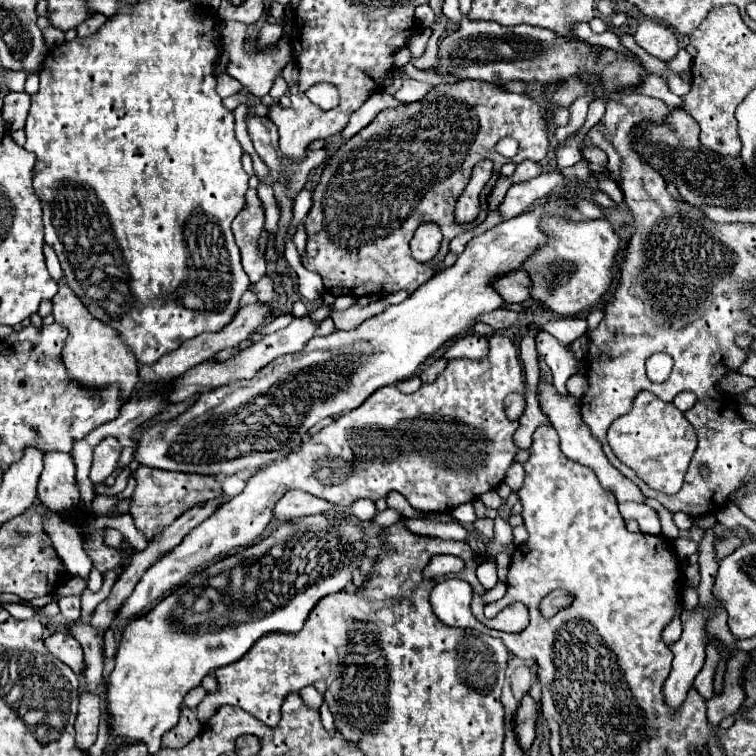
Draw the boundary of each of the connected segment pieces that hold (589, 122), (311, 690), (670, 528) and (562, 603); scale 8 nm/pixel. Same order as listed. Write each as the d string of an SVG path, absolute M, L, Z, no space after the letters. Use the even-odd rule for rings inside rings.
M602 98L602 100L596 100L596 102L590 106L590 110L588 110L588 118L586 118L586 122L584 122L582 128L590 130L594 124L600 122L602 114L604 114L604 98Z
M306 686L300 694L302 694L302 700L304 700L310 708L320 708L320 704L322 704L322 696L316 692L314 686Z
M646 499L645 504L653 507L659 514L661 523L661 532L664 536L671 539L676 539L679 534L679 529L674 524L671 513L668 512L656 499Z
M554 590L540 604L540 614L544 618L552 618L556 612L560 612L565 607L570 606L573 601L573 595L566 590Z

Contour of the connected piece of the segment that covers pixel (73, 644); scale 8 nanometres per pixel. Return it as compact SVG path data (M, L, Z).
M56 632L52 636L48 636L46 640L46 648L60 658L64 664L68 664L74 672L82 674L84 670L84 652L82 646L78 644L78 640L74 640L74 636L66 634L66 632Z

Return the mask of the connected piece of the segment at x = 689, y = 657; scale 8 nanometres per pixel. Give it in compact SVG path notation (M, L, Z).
M700 606L696 612L682 612L684 632L682 638L670 648L674 652L672 672L664 682L664 700L672 712L676 712L682 706L686 692L692 688L696 674L704 666L704 636L708 616L710 612Z

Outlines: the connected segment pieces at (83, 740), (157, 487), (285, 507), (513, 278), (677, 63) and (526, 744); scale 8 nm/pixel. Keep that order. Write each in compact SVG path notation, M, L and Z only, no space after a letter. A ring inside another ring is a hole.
M82 690L76 718L76 742L82 750L88 750L96 742L98 726L100 726L100 696Z
M140 466L134 474L134 478L136 478L136 488L130 496L130 500L132 500L130 514L134 518L136 528L146 536L148 542L152 538L160 536L166 526L170 526L176 518L180 518L192 506L198 506L198 504L208 502L212 498L218 498L222 494L220 482L214 476L186 474L186 472L166 472L166 470Z
M298 490L286 492L286 496L282 496L282 500L278 500L274 508L274 516L282 522L296 520L310 514L324 514L324 512L334 512L334 504Z
M522 270L508 272L508 276L498 276L498 280L494 280L494 288L496 286L506 302L530 300L530 278Z
M680 50L680 52L676 54L676 60L670 62L668 66L672 68L672 72L680 72L680 70L688 70L690 64L692 64L692 56L690 56L686 50Z
M526 694L516 710L516 734L520 740L520 746L528 750L536 738L536 720L538 720L538 704L530 694Z

